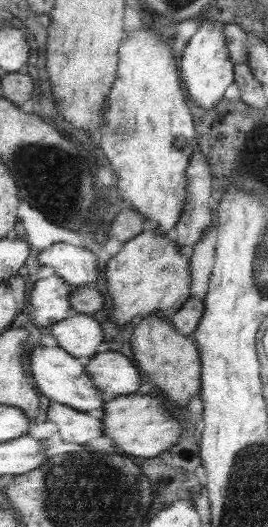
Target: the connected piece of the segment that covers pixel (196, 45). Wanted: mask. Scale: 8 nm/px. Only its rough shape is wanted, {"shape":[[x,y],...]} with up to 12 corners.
{"shape":[[223,24],[187,38],[179,77],[188,101],[214,109],[234,81]]}

